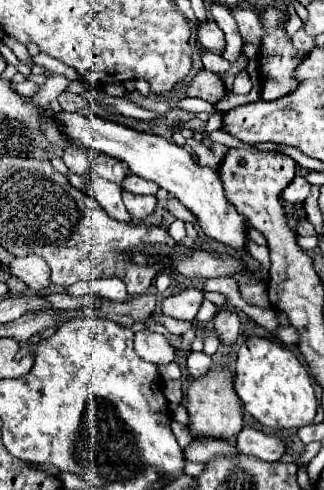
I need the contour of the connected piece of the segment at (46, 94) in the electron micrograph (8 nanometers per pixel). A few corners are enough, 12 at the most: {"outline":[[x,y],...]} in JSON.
{"outline":[[50,75],[40,93],[30,97],[42,109],[68,89],[66,75]]}

